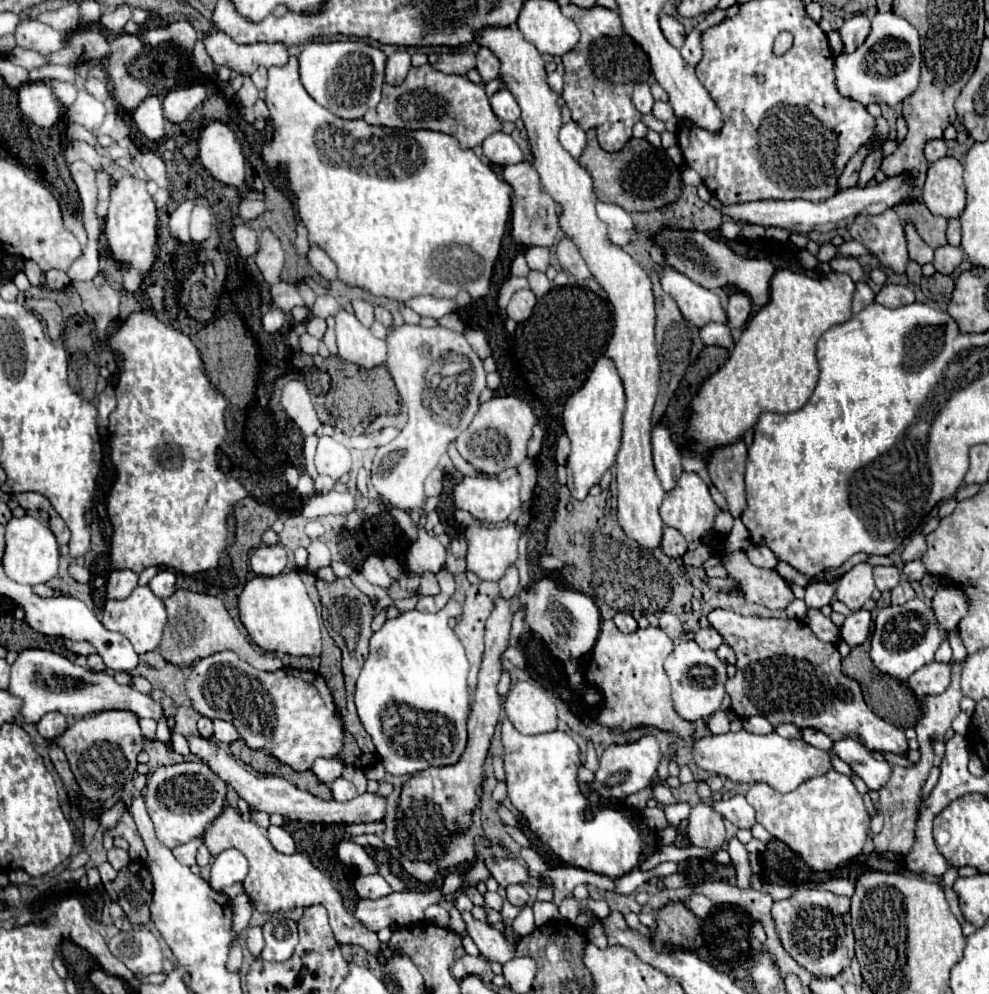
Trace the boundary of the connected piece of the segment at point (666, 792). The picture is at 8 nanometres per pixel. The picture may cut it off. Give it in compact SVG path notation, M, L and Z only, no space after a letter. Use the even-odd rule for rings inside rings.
M657 785L653 789L653 799L657 799L661 805L671 805L671 803L677 803L675 797L671 795L671 789L665 787L665 785Z

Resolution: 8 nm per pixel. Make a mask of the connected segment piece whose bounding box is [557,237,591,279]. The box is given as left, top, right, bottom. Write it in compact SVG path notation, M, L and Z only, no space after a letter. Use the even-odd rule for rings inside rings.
M563 237L559 241L559 247L557 247L557 259L561 263L561 267L571 273L573 277L577 279L589 279L591 277L591 271L587 267L587 263L583 261L577 245L569 239L569 237Z

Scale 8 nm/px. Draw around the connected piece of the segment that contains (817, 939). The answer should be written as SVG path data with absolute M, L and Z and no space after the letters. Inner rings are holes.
M797 889L789 899L775 901L773 919L789 955L817 977L837 977L855 955L847 897L817 889Z

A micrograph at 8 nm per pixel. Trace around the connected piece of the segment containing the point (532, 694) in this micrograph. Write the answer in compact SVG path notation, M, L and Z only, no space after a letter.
M515 683L505 699L505 711L513 727L523 735L537 735L557 729L557 707L549 695L527 683Z

